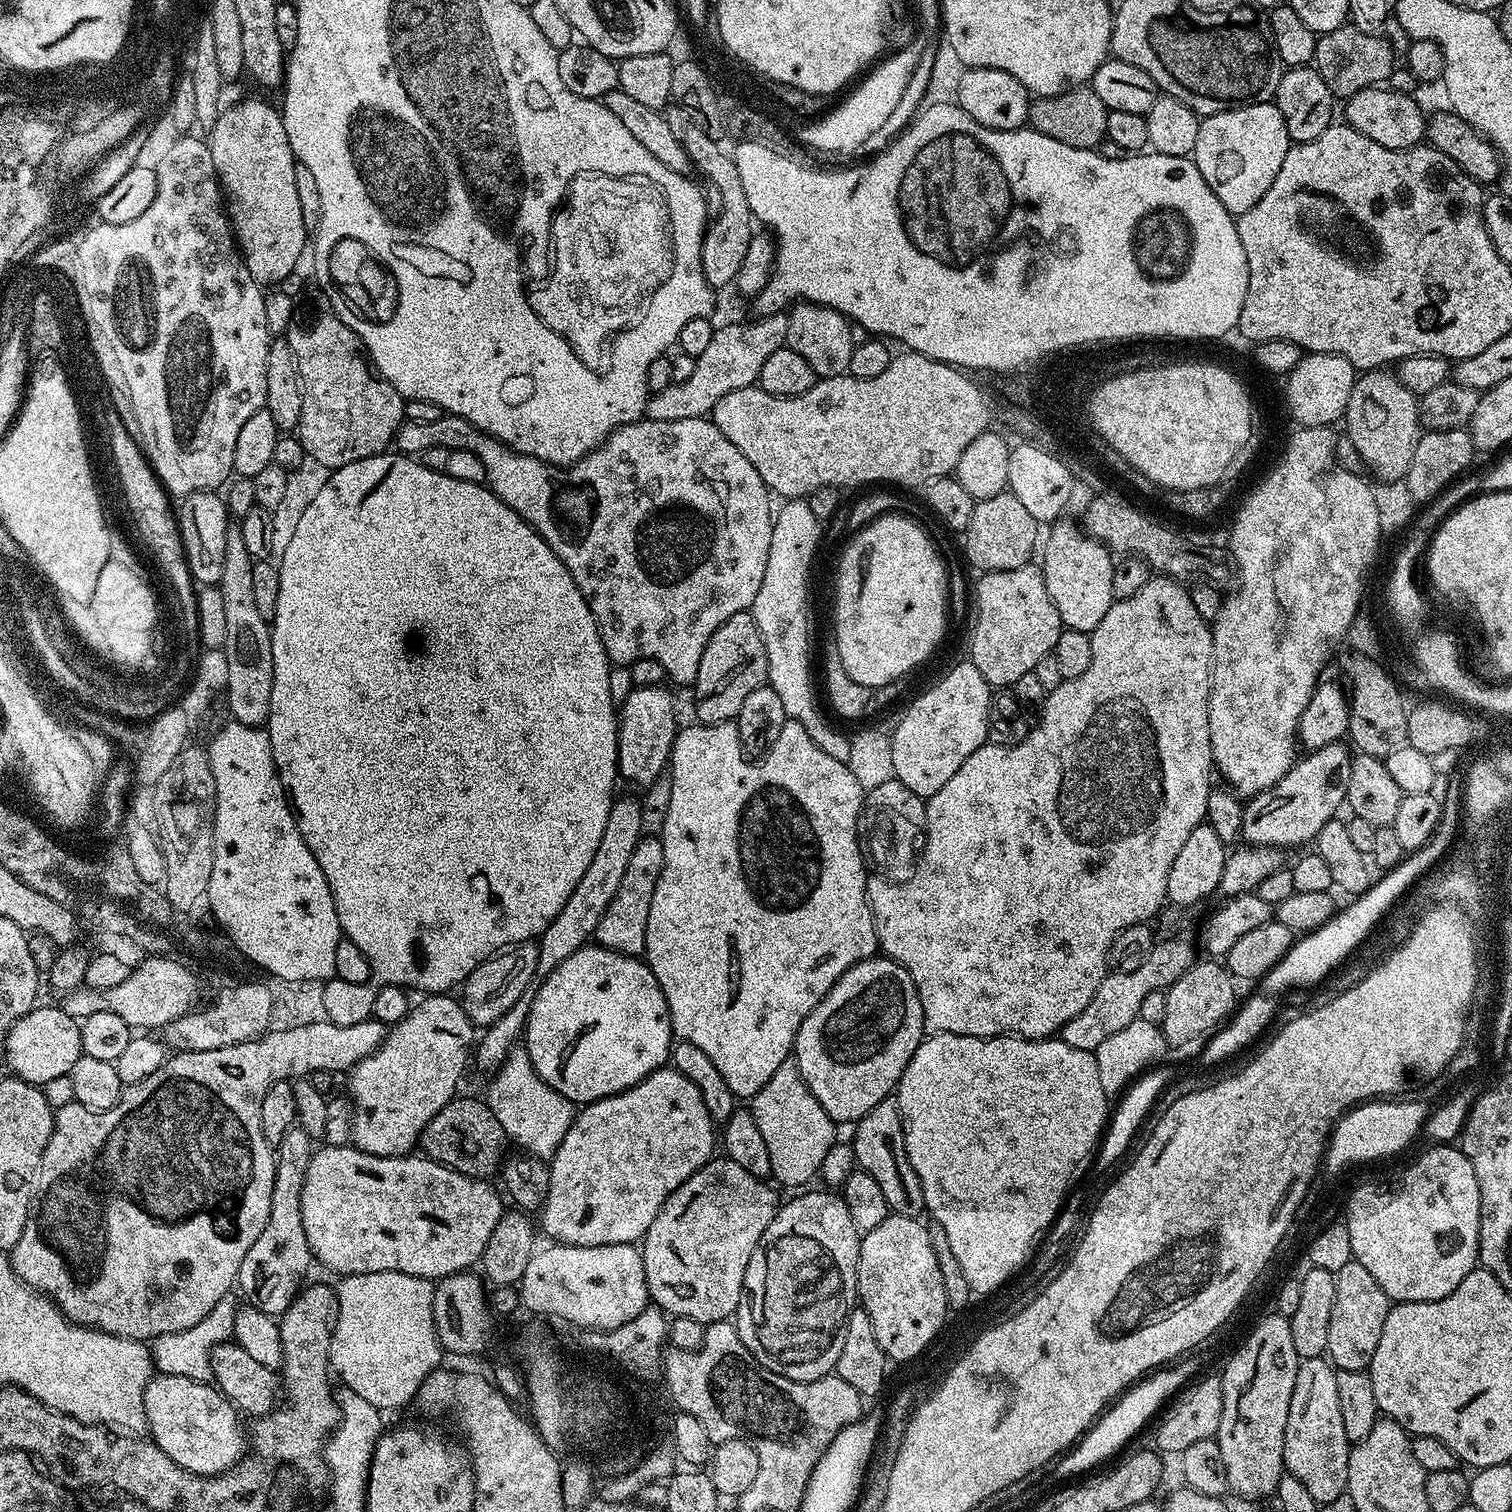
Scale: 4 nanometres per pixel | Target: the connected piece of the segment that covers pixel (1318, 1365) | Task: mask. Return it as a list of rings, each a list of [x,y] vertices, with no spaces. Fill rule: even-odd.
[[[1324,1356],[1301,1360],[1294,1394],[1290,1394],[1290,1414],[1286,1414],[1284,1467],[1287,1475],[1298,1478],[1317,1504],[1334,1502],[1348,1491],[1350,1442],[1342,1426],[1342,1405],[1338,1402],[1337,1369]]]

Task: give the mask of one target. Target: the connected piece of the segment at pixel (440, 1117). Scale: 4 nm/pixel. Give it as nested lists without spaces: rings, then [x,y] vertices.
[[[457,1095],[424,1127],[418,1141],[423,1155],[461,1172],[463,1176],[475,1176],[478,1180],[488,1180],[501,1171],[506,1159],[504,1147],[510,1144],[508,1135],[502,1130],[502,1122],[494,1118],[494,1110],[483,1100],[472,1096]]]

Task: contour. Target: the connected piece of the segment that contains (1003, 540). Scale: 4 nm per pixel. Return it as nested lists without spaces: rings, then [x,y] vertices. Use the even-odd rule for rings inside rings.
[[[1007,490],[994,494],[994,498],[977,500],[970,514],[970,522],[962,534],[964,540],[964,556],[980,568],[981,573],[1001,572],[1002,570],[1018,570],[1029,563],[1032,551],[1037,551],[1036,528],[1038,521],[1026,511],[1026,506],[1018,502],[1018,498]]]

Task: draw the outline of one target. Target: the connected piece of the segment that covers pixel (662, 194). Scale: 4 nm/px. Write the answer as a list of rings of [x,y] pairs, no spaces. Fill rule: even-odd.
[[[584,168],[584,172],[572,172],[572,204],[560,212],[560,220],[556,220],[556,276],[552,276],[552,284],[548,288],[540,288],[536,296],[532,296],[530,304],[540,308],[538,318],[543,324],[554,329],[558,335],[567,340],[621,340],[630,338],[630,333],[641,328],[648,312],[652,312],[652,303],[660,296],[660,288],[672,280],[676,272],[678,258],[676,255],[676,231],[673,219],[672,202],[666,193],[666,184],[661,180],[652,180],[652,176],[636,172],[604,172],[604,168]]]

